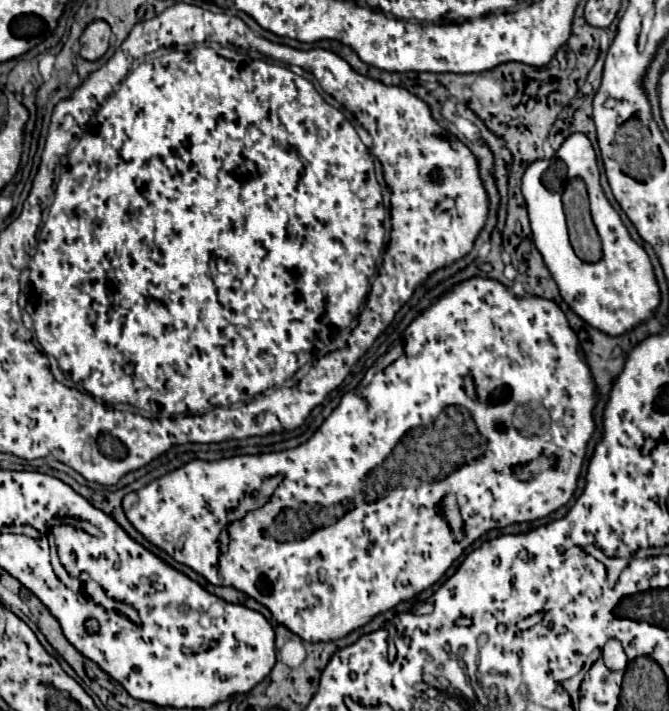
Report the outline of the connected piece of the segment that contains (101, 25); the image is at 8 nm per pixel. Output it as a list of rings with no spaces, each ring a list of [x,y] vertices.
[[[93,20],[81,34],[81,56],[85,60],[101,58],[109,48],[111,28],[105,20]]]

